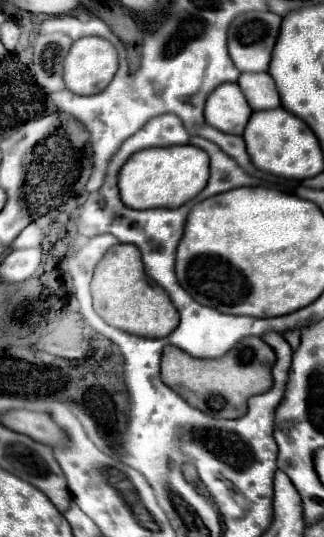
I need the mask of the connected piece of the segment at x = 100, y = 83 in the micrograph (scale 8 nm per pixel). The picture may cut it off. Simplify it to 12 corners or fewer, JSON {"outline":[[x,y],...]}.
{"outline":[[102,37],[72,43],[64,83],[76,95],[106,89],[116,47]]}

